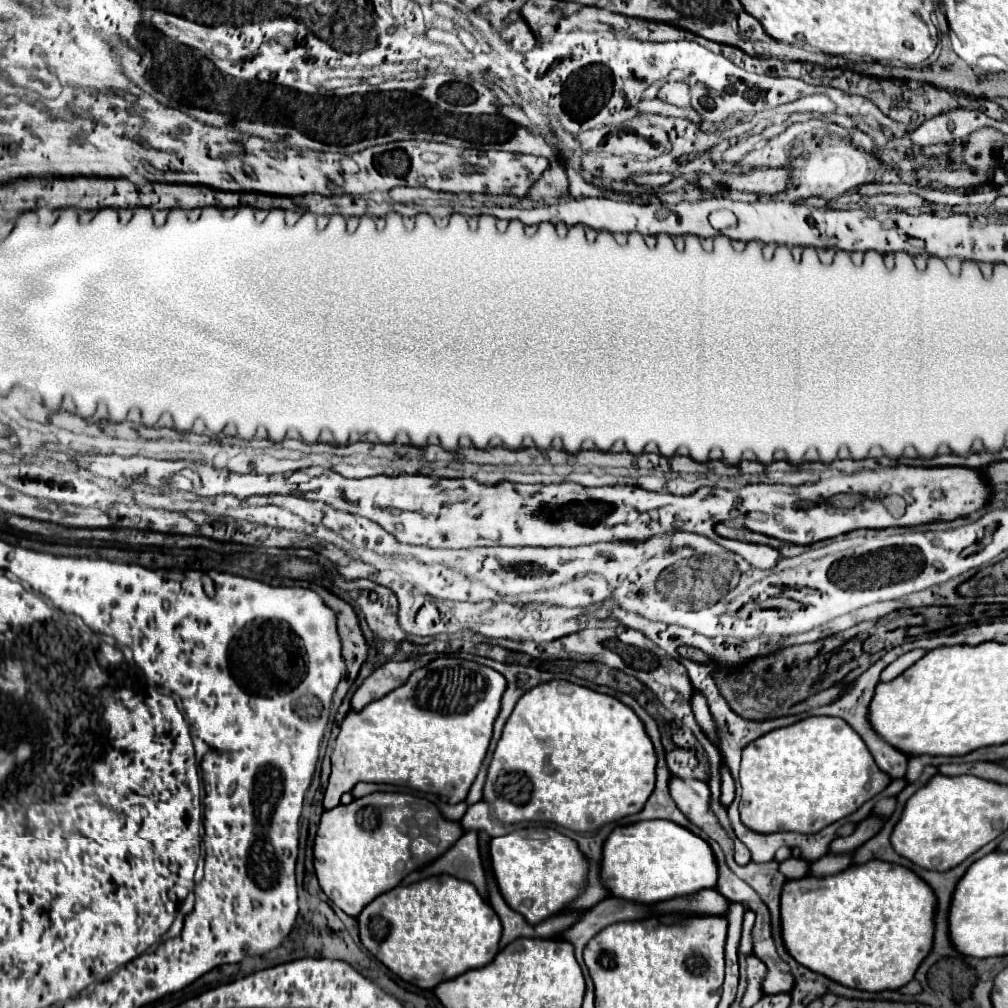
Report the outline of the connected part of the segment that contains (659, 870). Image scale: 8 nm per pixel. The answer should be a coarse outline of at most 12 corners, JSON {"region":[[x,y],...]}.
{"region":[[668,820],[616,826],[610,896],[652,906],[714,888],[700,836]]}

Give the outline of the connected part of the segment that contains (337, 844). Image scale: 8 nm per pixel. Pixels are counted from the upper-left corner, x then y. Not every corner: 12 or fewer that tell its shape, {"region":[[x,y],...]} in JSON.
{"region":[[408,794],[326,810],[320,888],[348,916],[462,836]]}

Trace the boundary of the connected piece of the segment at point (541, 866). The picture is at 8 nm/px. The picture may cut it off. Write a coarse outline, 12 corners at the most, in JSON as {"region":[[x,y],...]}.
{"region":[[552,828],[492,838],[504,900],[530,924],[584,888],[584,856]]}

